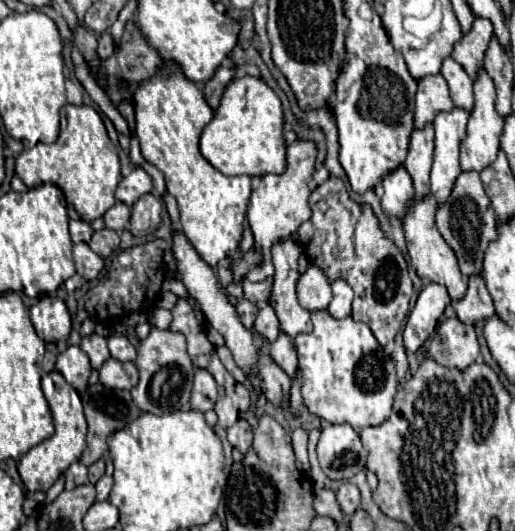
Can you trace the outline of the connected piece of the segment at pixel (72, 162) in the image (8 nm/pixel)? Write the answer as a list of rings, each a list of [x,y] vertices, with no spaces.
[[[65,105],[60,111],[60,137],[56,143],[38,143],[16,157],[16,175],[26,187],[54,183],[64,191],[68,217],[92,223],[114,203],[114,191],[122,179],[118,153],[110,141],[100,115],[88,105]]]

